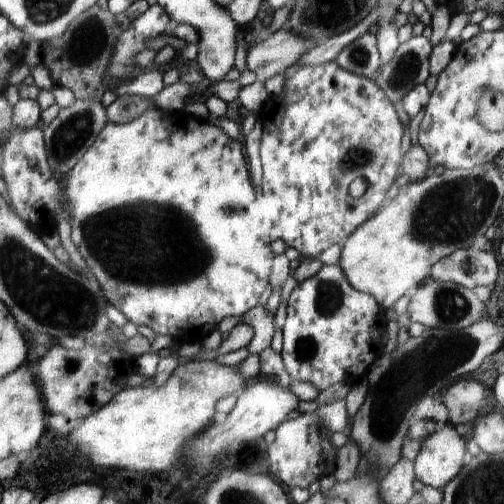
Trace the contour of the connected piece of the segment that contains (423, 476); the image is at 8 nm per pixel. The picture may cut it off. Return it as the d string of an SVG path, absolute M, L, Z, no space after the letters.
M452 424L432 433L415 458L415 473L425 486L443 489L462 470L466 444Z

